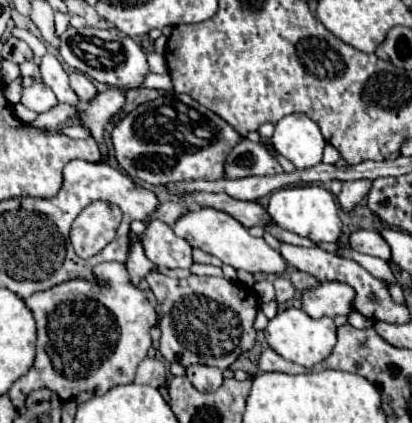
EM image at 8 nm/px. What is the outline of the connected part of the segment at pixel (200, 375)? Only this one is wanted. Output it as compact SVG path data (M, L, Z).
M200 363L186 367L186 375L198 391L214 391L222 385L222 379L224 379L222 371L218 367L200 365Z

